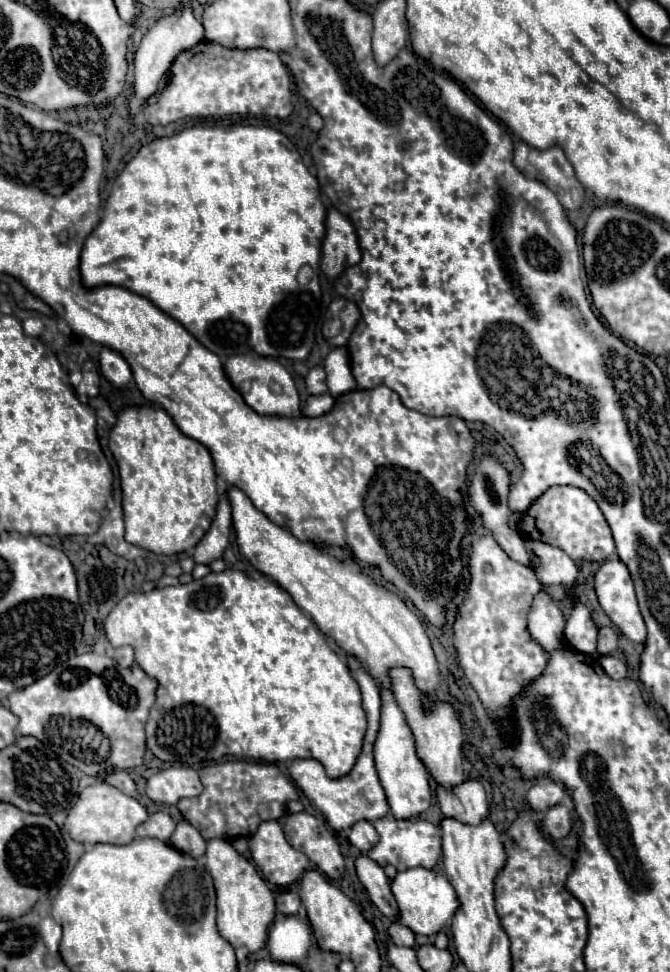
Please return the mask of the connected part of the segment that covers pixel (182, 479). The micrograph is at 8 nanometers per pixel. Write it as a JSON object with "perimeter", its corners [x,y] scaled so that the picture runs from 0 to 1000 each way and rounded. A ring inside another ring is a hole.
{"perimeter":[[[188,418],[164,442],[164,463],[179,481],[188,556],[233,570],[290,564],[325,521],[316,469],[304,457],[278,449],[239,418]]]}

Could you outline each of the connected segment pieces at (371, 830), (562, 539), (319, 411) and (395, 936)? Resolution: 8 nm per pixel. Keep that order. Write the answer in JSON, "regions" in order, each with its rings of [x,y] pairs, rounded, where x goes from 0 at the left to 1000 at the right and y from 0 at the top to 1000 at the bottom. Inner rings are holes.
{"regions":[[[[537,844],[537,846],[531,846],[531,848],[522,852],[519,864],[522,864],[540,879],[546,879],[546,877],[564,866],[564,858],[561,858],[561,852],[555,850],[555,846]]],[[[824,500],[818,502],[785,527],[776,537],[776,547],[782,545],[791,553],[818,558],[824,562],[839,564],[854,576],[904,576],[916,570],[916,553],[910,541],[893,523],[893,519],[860,500]],[[788,541],[788,543],[785,543]]],[[[493,405],[463,407],[454,418],[454,428],[481,428],[496,420],[496,416],[499,416],[499,409]]],[[[588,949],[588,951],[579,955],[579,961],[582,961],[582,965],[585,965],[585,969],[588,969],[591,973],[609,973],[609,975],[615,975],[615,973],[621,971],[621,969],[618,969],[618,959],[615,959],[612,955],[594,951],[594,949]]]]}

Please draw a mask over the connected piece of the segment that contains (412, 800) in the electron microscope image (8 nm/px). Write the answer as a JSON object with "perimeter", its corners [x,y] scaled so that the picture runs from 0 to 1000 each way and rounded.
{"perimeter":[[[567,710],[567,718],[570,718],[570,739],[567,739],[564,759],[558,765],[561,792],[564,792],[564,798],[567,798],[570,811],[576,815],[585,837],[591,842],[615,842],[642,831],[645,813],[642,813],[642,805],[639,805],[639,792],[621,776],[615,751],[606,743],[603,733],[597,730],[585,710]]]}

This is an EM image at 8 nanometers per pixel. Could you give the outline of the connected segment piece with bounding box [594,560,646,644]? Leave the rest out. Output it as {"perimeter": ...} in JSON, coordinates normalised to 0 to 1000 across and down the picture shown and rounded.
{"perimeter":[[[904,576],[887,593],[887,605],[899,628],[922,644],[922,648],[937,658],[961,663],[964,644],[952,628],[937,582],[928,576]]]}

